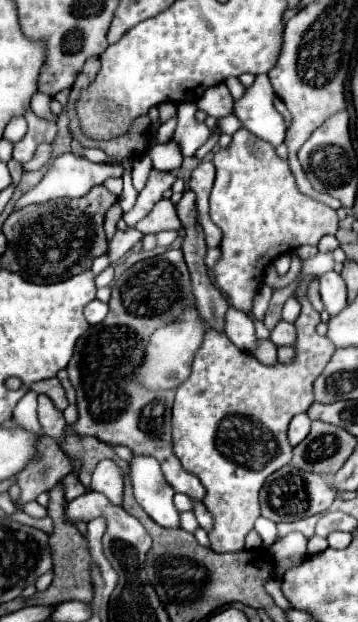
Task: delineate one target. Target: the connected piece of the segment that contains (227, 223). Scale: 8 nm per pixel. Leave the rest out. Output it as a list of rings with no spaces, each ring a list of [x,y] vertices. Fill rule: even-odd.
[[[247,128],[233,134],[233,142],[215,154],[213,164],[217,178],[209,200],[211,220],[223,230],[219,246],[223,254],[213,272],[219,288],[229,296],[231,306],[249,314],[253,294],[263,278],[263,268],[277,256],[295,250],[295,246],[317,246],[323,236],[335,234],[337,212],[301,194],[287,160],[281,160],[269,142],[263,142]]]

